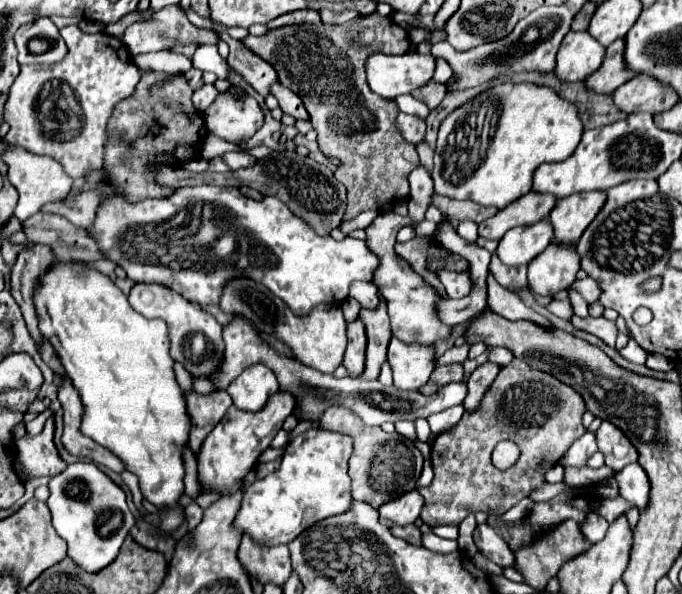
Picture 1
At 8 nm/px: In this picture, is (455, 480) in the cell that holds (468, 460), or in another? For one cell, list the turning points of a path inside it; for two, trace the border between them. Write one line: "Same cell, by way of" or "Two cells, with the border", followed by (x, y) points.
Same cell, by way of (467, 474)

